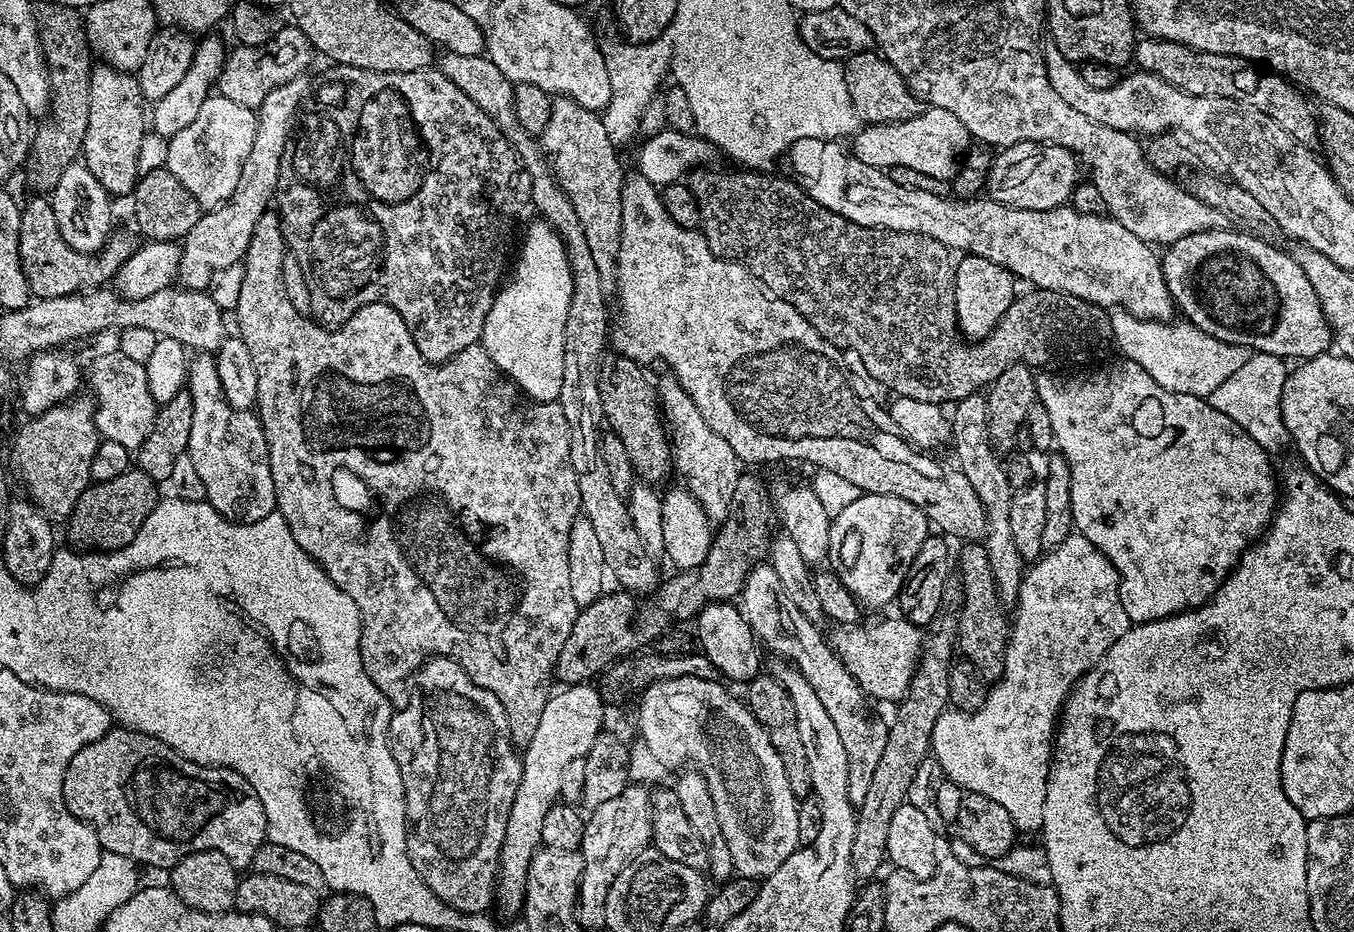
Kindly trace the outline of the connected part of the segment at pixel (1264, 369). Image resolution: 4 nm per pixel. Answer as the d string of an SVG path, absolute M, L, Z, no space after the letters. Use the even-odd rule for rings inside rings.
M1264 352L1253 353L1237 373L1230 374L1230 378L1206 397L1208 404L1242 426L1270 454L1277 454L1292 444L1281 414L1282 390L1290 371L1285 364L1283 357L1266 355Z

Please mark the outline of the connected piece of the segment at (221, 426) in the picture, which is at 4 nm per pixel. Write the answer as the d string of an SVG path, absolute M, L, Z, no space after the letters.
M196 354L189 359L186 391L190 394L190 402L194 406L194 418L190 421L190 442L186 455L190 458L190 462L194 462L194 467L202 477L208 503L233 524L253 524L275 512L274 478L270 474L270 458L264 428L260 425L259 415L255 411L233 408L227 400L222 381L218 376L215 355Z

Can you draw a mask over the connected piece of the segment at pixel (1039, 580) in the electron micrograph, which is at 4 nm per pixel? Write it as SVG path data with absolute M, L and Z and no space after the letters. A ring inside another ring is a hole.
M1070 535L1066 542L1041 555L1033 564L1036 565L1025 571L1019 600L1014 606L1003 675L989 687L982 710L945 710L941 714L932 730L931 751L947 779L965 792L994 798L994 802L999 802L1009 812L1021 833L1039 833L1044 826L1046 786L1048 775L1052 773L1054 741L1064 703L1079 680L1130 627L1128 615L1120 601L1120 574L1110 558L1098 546L1094 546L1090 538Z

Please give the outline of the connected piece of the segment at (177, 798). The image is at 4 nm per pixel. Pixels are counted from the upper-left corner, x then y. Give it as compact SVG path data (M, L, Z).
M113 727L98 742L90 742L74 758L62 782L62 798L82 823L88 824L98 838L104 852L117 852L152 868L170 870L182 858L202 850L218 850L230 858L230 866L237 870L249 867L258 850L266 843L268 827L266 810L254 794L254 786L229 768L214 768L210 764L195 764L178 754L166 742L132 728Z

